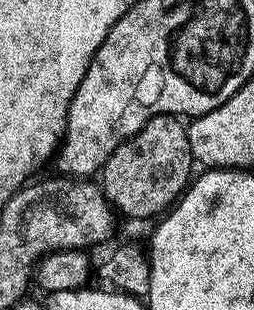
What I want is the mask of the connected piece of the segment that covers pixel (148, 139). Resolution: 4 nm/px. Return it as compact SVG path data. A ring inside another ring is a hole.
M169 114L157 116L109 156L101 171L101 185L120 215L128 214L131 218L162 215L170 211L186 191L193 178L193 159L187 143L187 126L179 122L182 121L178 117Z

